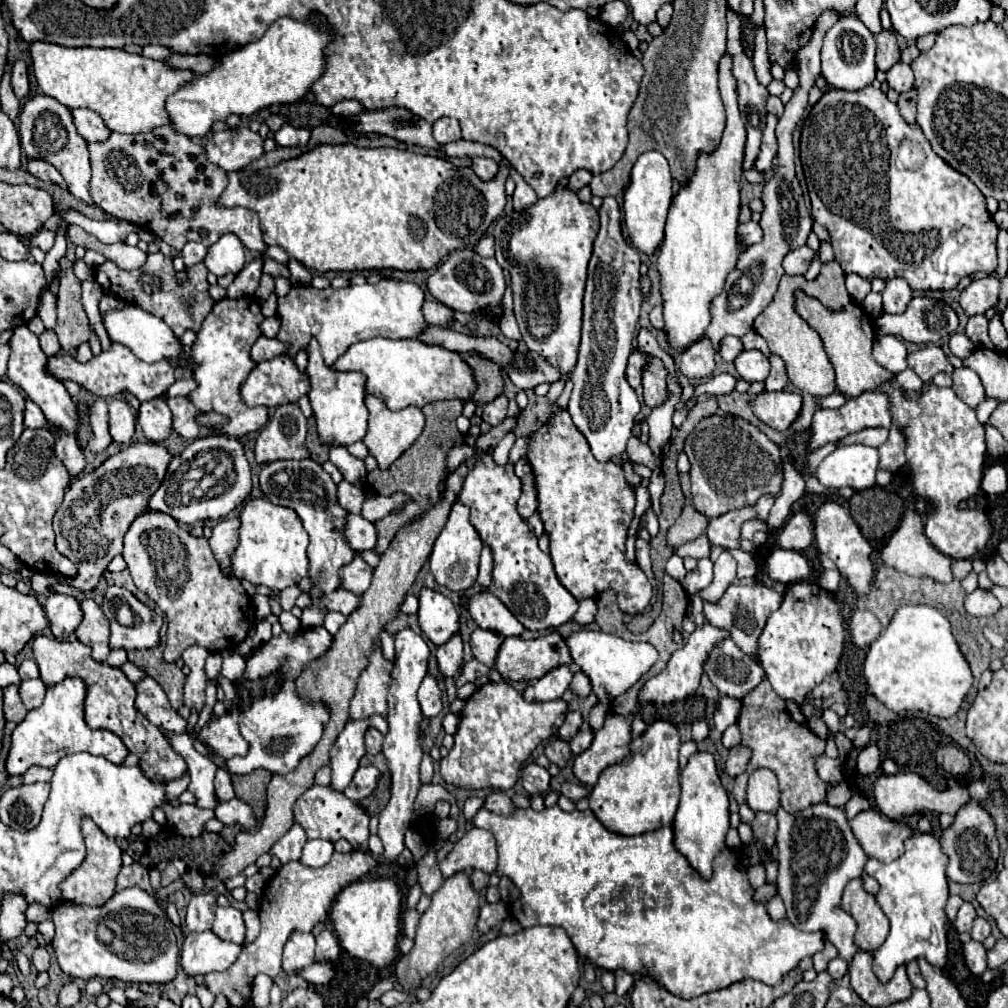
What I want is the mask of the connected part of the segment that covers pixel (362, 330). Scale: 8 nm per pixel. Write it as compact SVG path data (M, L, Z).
M383 279L375 285L365 283L365 285L351 285L345 289L315 289L311 285L293 285L291 291L285 297L277 299L277 317L281 319L281 331L277 333L277 339L287 343L287 357L295 357L301 349L309 347L309 341L315 337L319 341L321 353L325 357L325 365L331 367L353 343L373 339L373 337L387 337L387 339L411 339L419 329L423 329L425 317L421 313L423 305L423 289L415 283L399 283L393 279Z

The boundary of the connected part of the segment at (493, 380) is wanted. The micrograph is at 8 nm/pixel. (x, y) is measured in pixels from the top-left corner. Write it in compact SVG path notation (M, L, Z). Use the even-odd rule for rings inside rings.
M471 353L471 357L463 357L463 361L473 369L473 377L477 383L471 401L475 401L477 405L487 405L503 393L503 377L497 365L491 365L491 361L475 357L475 353Z

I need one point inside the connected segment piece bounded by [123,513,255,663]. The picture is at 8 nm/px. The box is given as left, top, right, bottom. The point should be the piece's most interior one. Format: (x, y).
(178, 571)

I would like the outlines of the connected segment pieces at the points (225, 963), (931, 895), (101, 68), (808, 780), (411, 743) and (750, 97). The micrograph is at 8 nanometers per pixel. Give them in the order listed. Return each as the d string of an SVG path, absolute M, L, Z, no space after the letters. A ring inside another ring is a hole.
M213 931L189 933L181 947L179 965L191 977L229 969L241 953L241 945L219 939Z
M913 835L905 841L905 853L893 863L869 859L865 873L877 879L879 893L875 895L879 907L891 921L891 931L885 943L873 953L873 971L879 983L887 983L899 965L925 957L931 965L945 967L947 963L947 931L945 931L945 905L949 899L947 889L947 855L935 835Z
M37 41L31 45L31 57L33 73L45 95L69 109L87 107L95 111L111 131L119 133L147 133L159 125L167 125L163 101L175 93L179 85L195 77L193 71L169 69L161 61L151 61L117 48L70 48Z
M763 679L751 693L741 699L737 727L743 735L741 745L751 749L751 761L747 765L747 771L734 779L732 794L738 804L745 802L749 773L759 767L767 767L767 757L769 767L781 767L781 807L787 813L797 813L799 809L811 807L827 797L825 783L815 771L815 757L825 751L825 741L813 735L813 731L807 727L801 707L795 701L781 699L771 689L767 679Z
M409 627L399 631L395 635L395 667L391 671L391 687L389 687L389 733L383 741L383 755L387 761L387 767L391 771L391 799L385 805L385 809L379 813L379 839L383 843L381 857L389 863L395 863L395 859L405 849L403 837L409 827L409 819L413 815L413 803L417 797L417 791L421 787L419 781L419 757L423 757L421 749L421 707L417 701L417 689L427 673L427 659L429 659L429 647L421 635L415 635Z
M727 9L727 55L731 57L733 61L733 79L737 83L737 95L739 95L739 111L741 111L741 117L745 121L745 129L747 129L747 143L745 143L745 163L743 167L745 169L751 169L753 163L755 163L755 157L759 153L759 145L761 145L761 131L763 131L763 121L767 117L767 111L765 111L765 101L769 97L767 89L755 79L755 71L753 71L753 63L751 59L745 55L743 51L743 45L741 45L741 21L739 17Z

